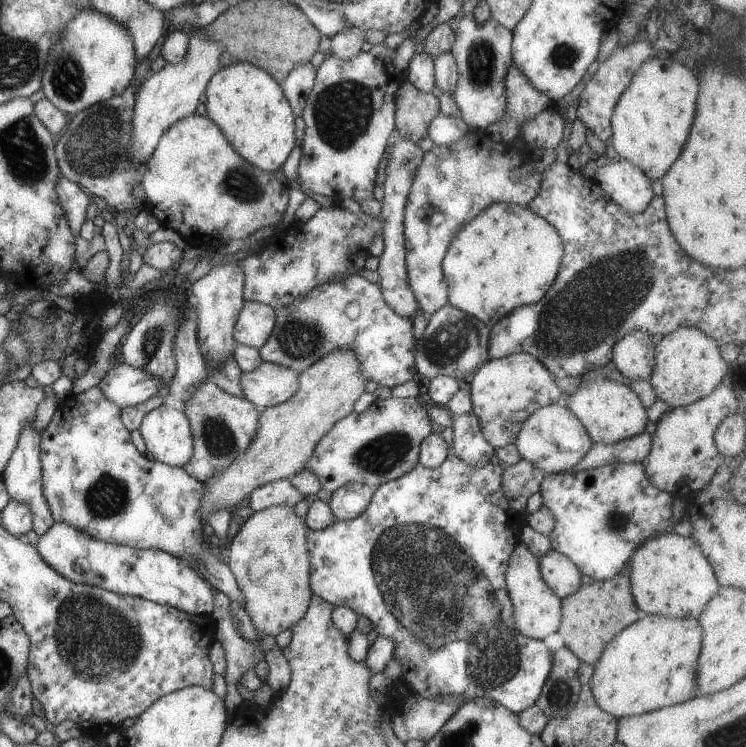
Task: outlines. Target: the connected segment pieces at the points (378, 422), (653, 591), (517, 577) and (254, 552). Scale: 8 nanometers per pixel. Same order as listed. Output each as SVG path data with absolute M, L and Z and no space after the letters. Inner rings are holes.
M375 398L363 412L352 411L344 416L322 436L304 468L314 472L324 490L336 492L344 484L382 486L401 477L419 464L422 440L432 433L432 420L421 398Z
M675 532L641 544L632 555L630 586L636 606L646 615L697 619L721 587L698 542Z
M522 542L517 543L510 555L505 580L516 629L528 638L541 641L557 632L561 623L562 599L548 588L541 576L539 558Z
M292 504L274 505L254 512L234 536L227 563L246 602L244 607L259 634L278 636L302 620L310 606L310 554L305 518L294 512Z

